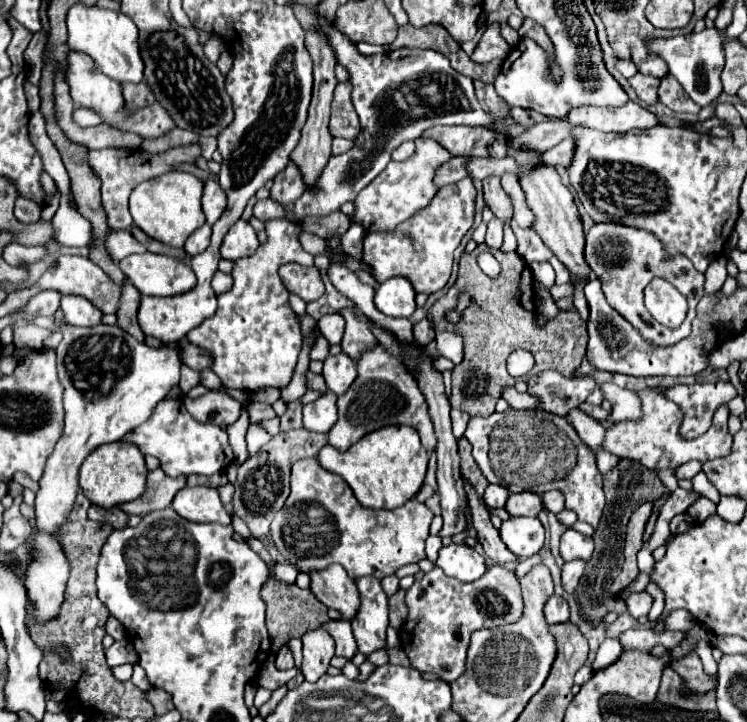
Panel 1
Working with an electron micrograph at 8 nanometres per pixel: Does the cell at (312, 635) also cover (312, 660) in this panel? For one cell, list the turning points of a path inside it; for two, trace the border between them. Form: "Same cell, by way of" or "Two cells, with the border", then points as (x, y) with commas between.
Same cell, by way of (315, 648)

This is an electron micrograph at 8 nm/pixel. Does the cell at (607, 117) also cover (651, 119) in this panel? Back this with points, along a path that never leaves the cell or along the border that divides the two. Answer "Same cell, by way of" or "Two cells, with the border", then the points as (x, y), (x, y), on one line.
Same cell, by way of (629, 119)

